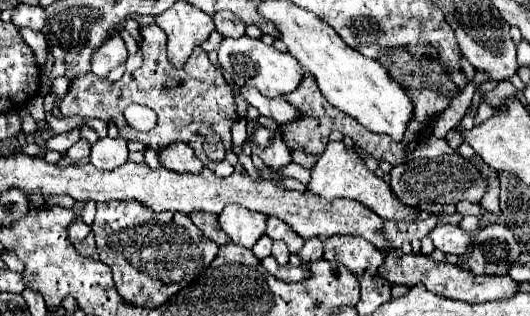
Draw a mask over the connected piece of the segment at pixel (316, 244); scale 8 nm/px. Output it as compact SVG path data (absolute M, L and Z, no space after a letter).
M319 238L305 240L303 248L299 250L299 258L303 264L309 264L311 260L319 260L323 256L323 242Z

